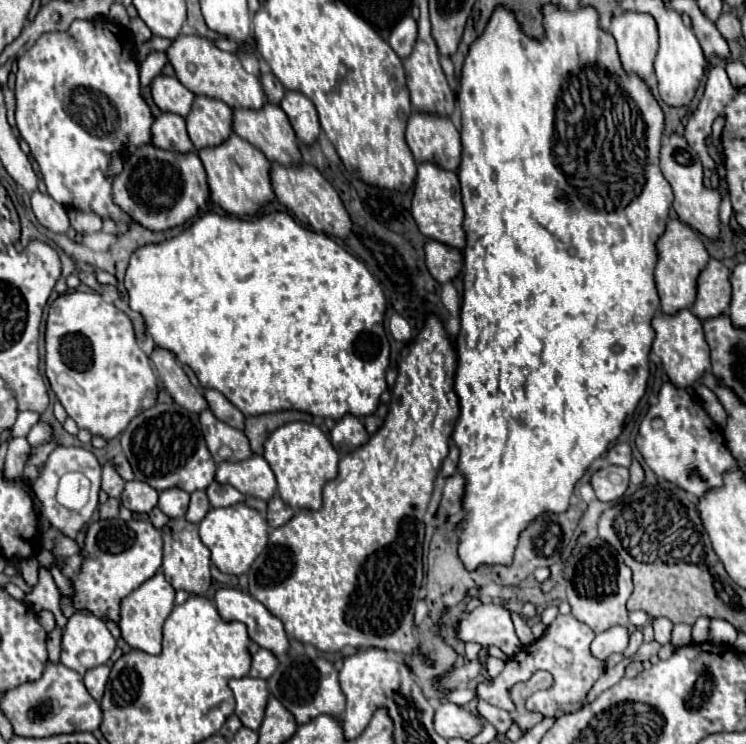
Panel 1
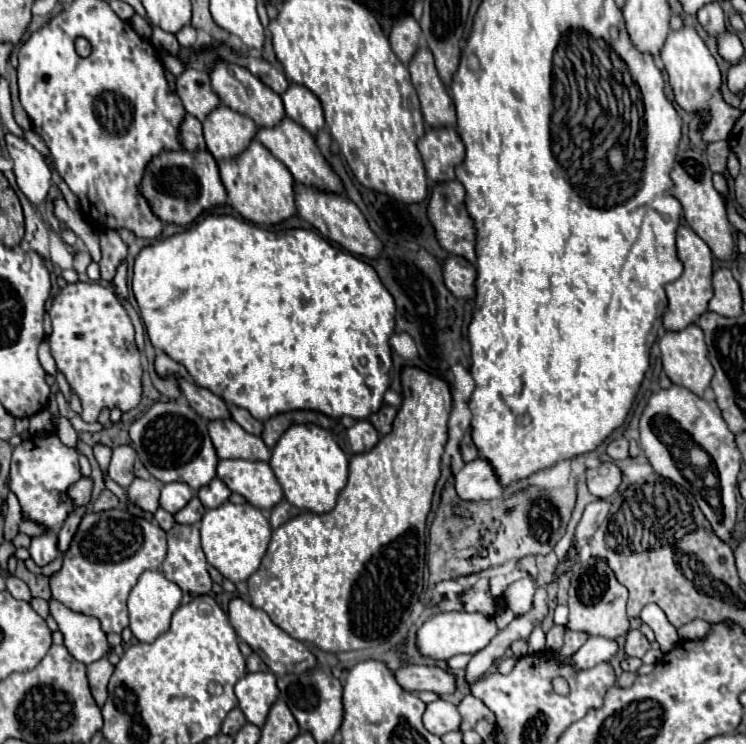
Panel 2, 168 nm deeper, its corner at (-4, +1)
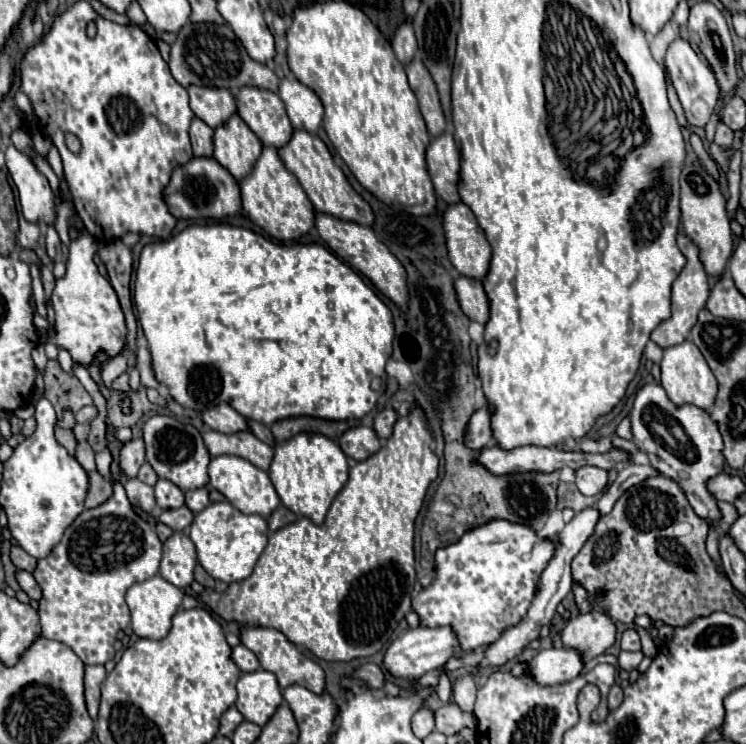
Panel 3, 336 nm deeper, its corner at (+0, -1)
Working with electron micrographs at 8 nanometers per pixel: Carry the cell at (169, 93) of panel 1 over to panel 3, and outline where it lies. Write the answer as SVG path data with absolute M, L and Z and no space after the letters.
M193 85L187 91L193 113L213 129L221 127L233 113L237 113L237 99L229 89Z

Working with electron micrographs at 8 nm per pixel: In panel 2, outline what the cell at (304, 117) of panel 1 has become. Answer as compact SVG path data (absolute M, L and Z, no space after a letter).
M291 83L281 99L285 105L285 115L305 127L311 135L317 135L319 129L325 125L321 103L307 87Z

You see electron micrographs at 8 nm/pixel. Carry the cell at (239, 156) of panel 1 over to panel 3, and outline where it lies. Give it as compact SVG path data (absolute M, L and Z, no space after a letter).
M265 147L253 171L239 181L243 211L277 241L299 239L315 227L315 207L299 185L297 177L285 167L275 147Z

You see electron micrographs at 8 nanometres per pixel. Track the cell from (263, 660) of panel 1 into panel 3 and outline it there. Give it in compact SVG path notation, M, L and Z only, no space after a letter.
M237 645L233 647L231 651L231 659L235 661L235 665L241 669L241 671L257 671L259 669L259 661L255 657L253 651L249 651L245 645Z

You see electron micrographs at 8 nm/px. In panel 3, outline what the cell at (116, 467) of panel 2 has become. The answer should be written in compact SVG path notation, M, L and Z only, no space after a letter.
M143 437L127 441L119 455L119 469L125 477L137 477L139 467L145 463L145 451L143 451Z

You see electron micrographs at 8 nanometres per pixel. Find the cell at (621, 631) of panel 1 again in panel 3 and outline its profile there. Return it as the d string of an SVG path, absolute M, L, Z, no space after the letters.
M551 647L539 651L531 659L531 677L545 687L571 681L579 675L581 669L583 669L581 655L575 649L567 649L567 647L561 649Z

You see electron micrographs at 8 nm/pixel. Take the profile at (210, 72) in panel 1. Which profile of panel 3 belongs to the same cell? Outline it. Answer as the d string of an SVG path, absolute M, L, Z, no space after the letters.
M243 87L235 95L239 117L265 147L281 149L291 141L293 127L277 93L259 87Z

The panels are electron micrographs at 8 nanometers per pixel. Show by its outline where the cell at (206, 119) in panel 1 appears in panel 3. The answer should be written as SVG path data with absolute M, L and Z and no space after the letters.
M233 115L223 127L215 129L215 153L213 157L239 181L251 173L259 159L263 145L257 135L243 123L239 115Z

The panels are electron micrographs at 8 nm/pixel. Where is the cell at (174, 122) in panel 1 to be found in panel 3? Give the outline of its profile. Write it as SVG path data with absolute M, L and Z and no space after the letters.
M193 119L191 123L191 145L195 157L211 157L213 155L213 129L201 119Z

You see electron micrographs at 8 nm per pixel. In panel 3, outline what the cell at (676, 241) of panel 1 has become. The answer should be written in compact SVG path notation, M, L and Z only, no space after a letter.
M683 233L677 235L677 245L679 245L681 253L685 255L687 265L683 267L683 271L679 273L679 277L675 279L673 289L671 289L671 317L667 321L663 321L651 333L651 341L655 341L661 349L679 345L679 343L683 343L689 337L691 327L697 323L697 313L705 307L705 301L709 297L709 281L707 281L707 273L705 273L705 269L703 269L703 265L699 261L697 245L687 235L683 235Z

